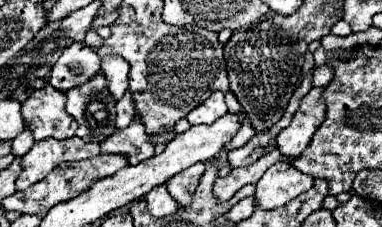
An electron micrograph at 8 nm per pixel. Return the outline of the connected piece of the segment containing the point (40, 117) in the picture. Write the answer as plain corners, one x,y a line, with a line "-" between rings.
49,83
43,89
31,93
31,97
23,103
21,113
29,123
35,141
45,137
69,139
75,135
75,119
65,111
65,93
59,93

